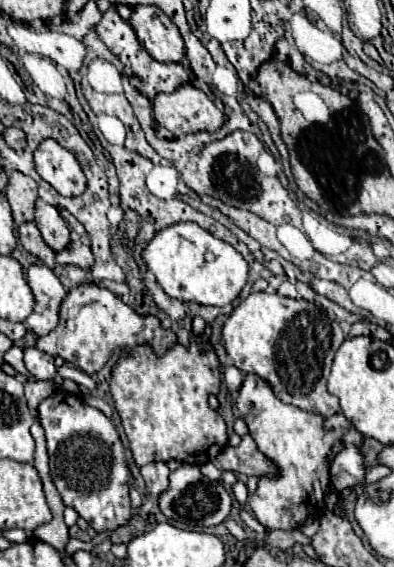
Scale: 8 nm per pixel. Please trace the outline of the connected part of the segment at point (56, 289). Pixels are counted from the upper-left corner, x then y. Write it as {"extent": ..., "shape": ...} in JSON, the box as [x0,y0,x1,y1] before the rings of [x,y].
{"extent":[24,264,66,336],"shape":[[[44,264],[28,268],[26,278],[36,296],[36,308],[24,324],[36,336],[46,336],[58,326],[58,312],[62,300],[66,298],[66,288],[60,284],[58,276]]]}

